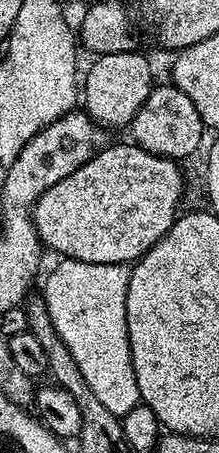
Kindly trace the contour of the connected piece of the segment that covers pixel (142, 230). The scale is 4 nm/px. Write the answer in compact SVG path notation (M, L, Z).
M135 142L127 143L111 143L94 153L84 166L68 174L68 178L60 178L60 182L56 182L56 186L49 188L34 204L34 225L49 251L51 248L67 260L130 264L168 234L180 215L178 203L182 200L182 172L178 169L179 161L149 153Z

